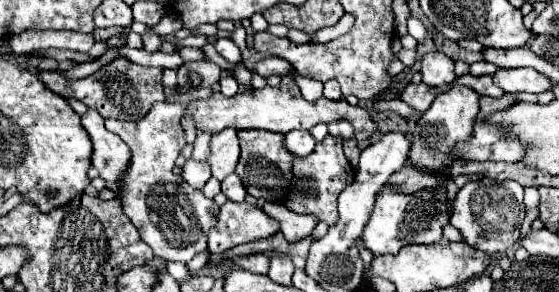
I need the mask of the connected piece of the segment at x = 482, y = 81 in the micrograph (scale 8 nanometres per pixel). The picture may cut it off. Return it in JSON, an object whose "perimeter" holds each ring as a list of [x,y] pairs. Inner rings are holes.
{"perimeter":[[[467,74],[456,78],[452,84],[468,86],[471,89],[474,89],[477,93],[480,93],[480,95],[488,95],[488,97],[502,97],[502,95],[504,95],[504,91],[502,91],[498,85],[494,85],[494,81],[492,81],[490,75],[476,77]]]}

